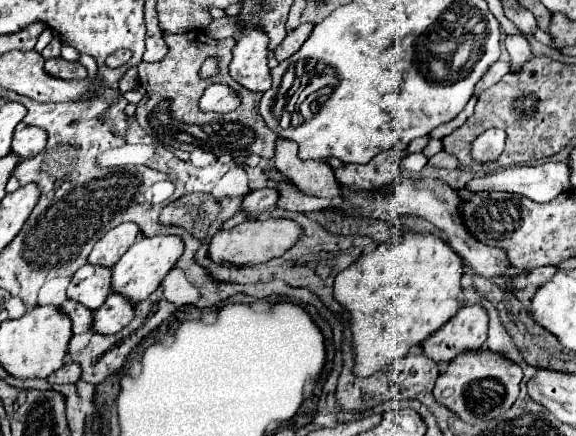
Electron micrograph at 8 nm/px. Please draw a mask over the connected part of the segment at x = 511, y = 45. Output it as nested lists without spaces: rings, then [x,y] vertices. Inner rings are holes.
[[[506,35],[504,47],[510,55],[510,67],[514,71],[520,71],[524,67],[524,63],[530,61],[530,57],[532,57],[530,45],[528,45],[526,37],[522,37],[522,35]]]

